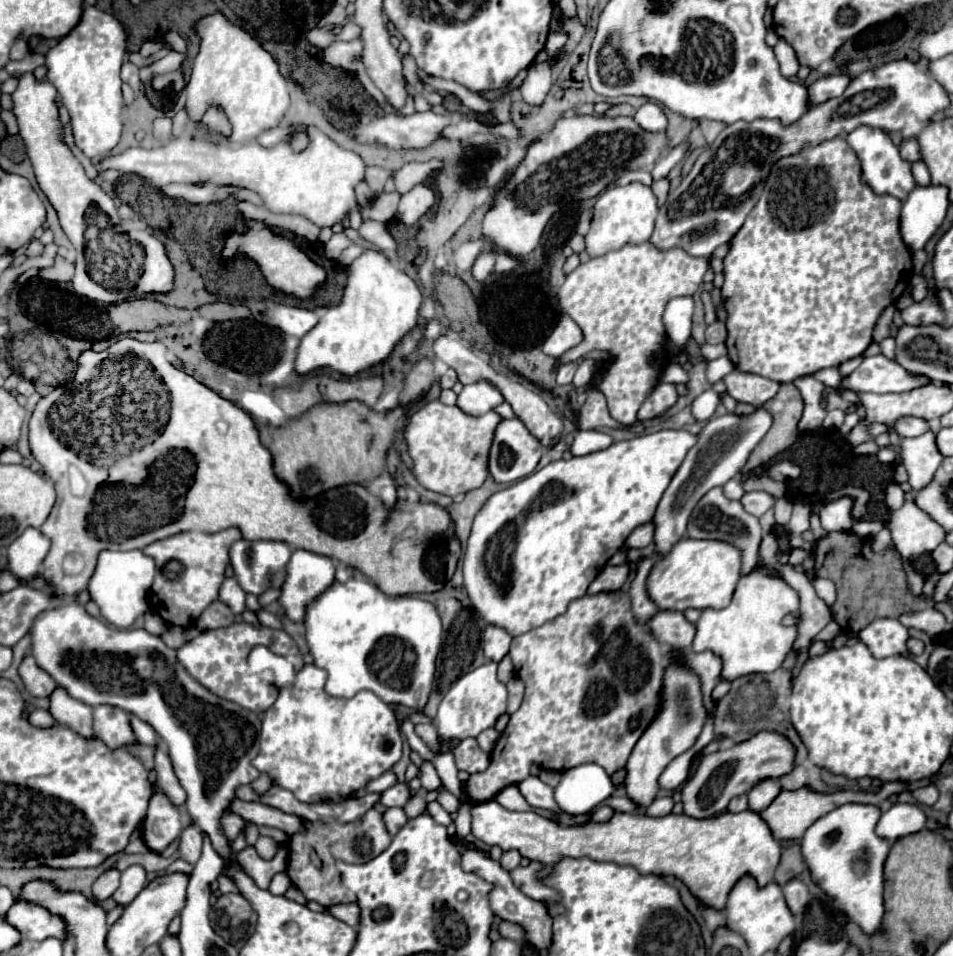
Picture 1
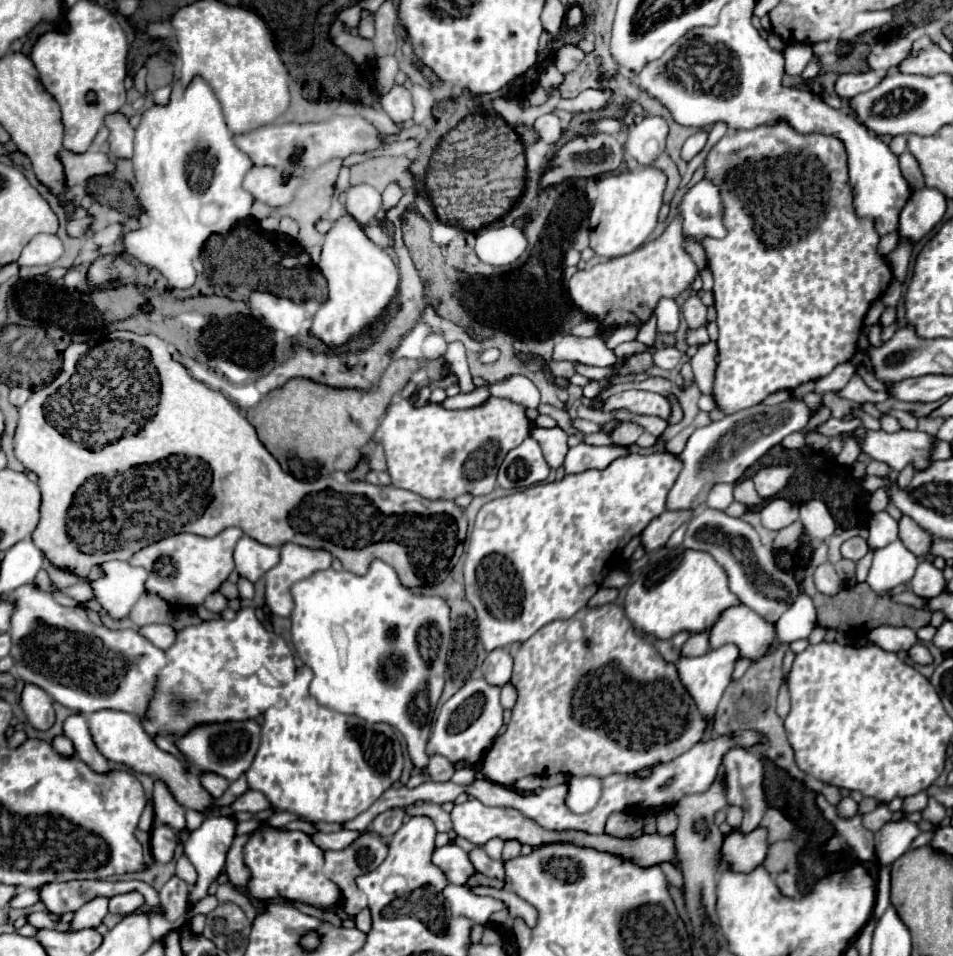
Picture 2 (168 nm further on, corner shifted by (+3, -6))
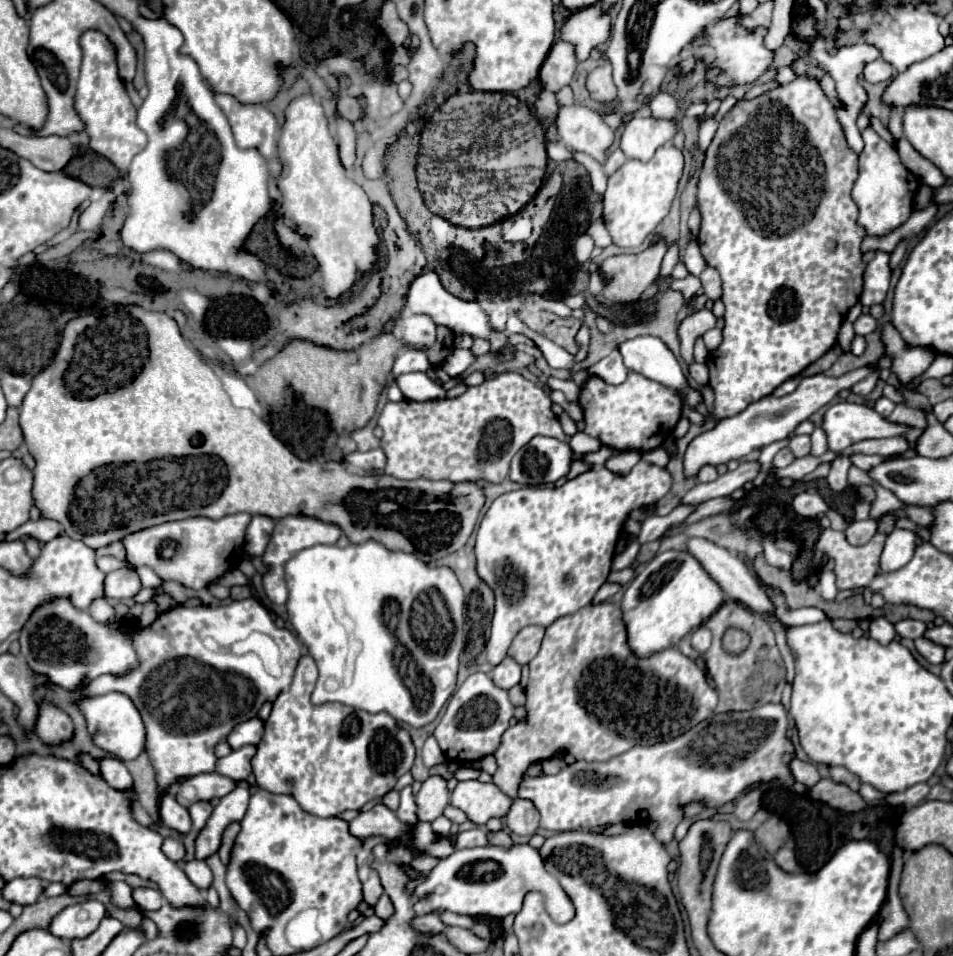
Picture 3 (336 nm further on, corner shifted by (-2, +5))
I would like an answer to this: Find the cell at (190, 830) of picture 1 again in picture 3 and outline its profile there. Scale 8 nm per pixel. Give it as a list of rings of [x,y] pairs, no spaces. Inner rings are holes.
[[[189,860],[185,862],[183,872],[187,874],[187,878],[197,886],[197,888],[209,888],[213,882],[213,874],[207,866],[205,860]]]

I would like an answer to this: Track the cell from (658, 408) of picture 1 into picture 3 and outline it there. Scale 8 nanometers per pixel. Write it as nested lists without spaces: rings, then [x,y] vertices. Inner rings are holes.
[[[629,372],[629,378],[619,386],[605,384],[601,378],[591,376],[581,390],[579,402],[581,402],[583,414],[585,414],[585,424],[587,424],[585,432],[589,436],[599,438],[601,444],[607,444],[607,446],[613,446],[619,450],[651,450],[651,448],[661,446],[665,442],[667,434],[673,432],[675,424],[681,418],[681,398],[671,388],[665,388],[663,384],[657,384],[637,372]]]

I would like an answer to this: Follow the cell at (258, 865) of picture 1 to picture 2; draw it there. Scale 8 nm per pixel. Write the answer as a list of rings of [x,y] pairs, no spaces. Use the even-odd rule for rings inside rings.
[[[236,835],[226,857],[226,875],[230,883],[234,883],[236,887],[244,887],[248,883],[248,867],[244,867],[244,859],[242,859],[242,847],[246,841],[248,835]]]

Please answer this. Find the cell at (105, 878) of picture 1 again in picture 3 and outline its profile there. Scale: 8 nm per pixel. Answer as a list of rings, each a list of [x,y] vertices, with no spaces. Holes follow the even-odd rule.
[[[85,900],[61,910],[53,924],[49,924],[49,932],[57,938],[85,938],[89,936],[99,922],[105,918],[105,906],[99,900]]]

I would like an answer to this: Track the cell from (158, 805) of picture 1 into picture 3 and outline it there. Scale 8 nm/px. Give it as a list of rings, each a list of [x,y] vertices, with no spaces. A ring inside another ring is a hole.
[[[165,838],[165,842],[163,842],[163,852],[165,852],[165,856],[169,858],[169,860],[173,860],[173,862],[179,862],[183,856],[185,856],[185,848],[183,848],[183,844],[181,844],[181,840],[177,840],[177,838]]]

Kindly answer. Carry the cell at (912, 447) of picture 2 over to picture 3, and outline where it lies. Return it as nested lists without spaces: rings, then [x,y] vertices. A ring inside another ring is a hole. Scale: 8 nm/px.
[[[841,402],[841,404],[835,404],[831,406],[827,412],[825,412],[825,418],[823,418],[823,430],[827,434],[827,440],[829,440],[829,450],[839,454],[841,450],[845,450],[847,446],[855,444],[855,442],[861,442],[861,440],[867,440],[867,438],[891,438],[893,434],[901,434],[903,438],[907,438],[909,444],[913,444],[919,436],[921,436],[921,428],[915,428],[915,426],[907,426],[907,424],[899,424],[899,422],[891,422],[887,418],[883,418],[881,414],[877,414],[873,408],[869,406],[861,406],[861,404],[851,404],[851,402]]]

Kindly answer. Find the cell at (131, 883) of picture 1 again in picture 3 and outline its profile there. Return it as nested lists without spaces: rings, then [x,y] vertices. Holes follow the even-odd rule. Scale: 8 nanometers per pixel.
[[[133,888],[133,900],[143,910],[157,910],[165,902],[161,892],[155,888]]]

